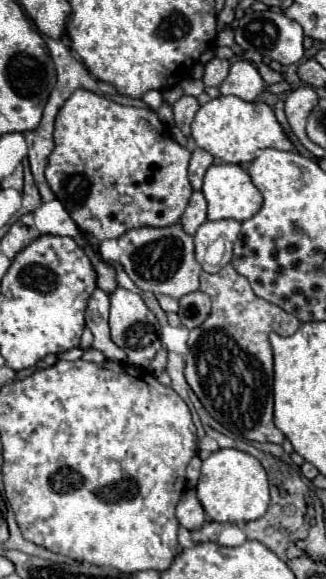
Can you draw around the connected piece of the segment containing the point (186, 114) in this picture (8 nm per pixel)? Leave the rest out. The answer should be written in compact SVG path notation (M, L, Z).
M183 95L177 103L173 103L175 123L185 133L185 137L191 137L191 123L193 123L193 117L195 117L197 109L199 109L199 105L197 105L195 97Z

